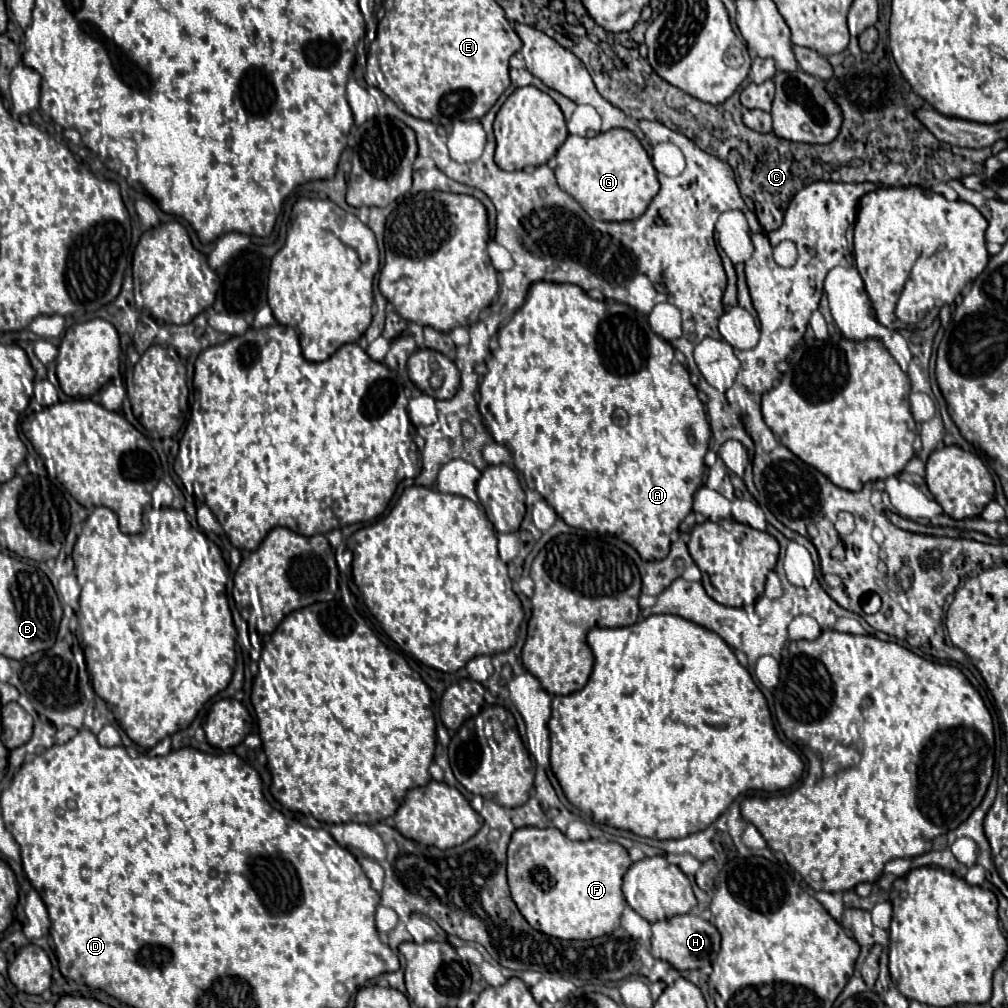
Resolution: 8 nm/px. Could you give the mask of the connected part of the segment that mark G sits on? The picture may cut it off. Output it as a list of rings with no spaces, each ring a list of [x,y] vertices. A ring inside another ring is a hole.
[[[612,128],[594,138],[568,136],[556,154],[556,180],[578,204],[594,218],[606,222],[624,222],[640,218],[650,200],[658,194],[660,182],[656,168],[640,140],[624,128]]]

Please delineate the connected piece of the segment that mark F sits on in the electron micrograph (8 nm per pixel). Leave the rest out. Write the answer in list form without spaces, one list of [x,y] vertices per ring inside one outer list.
[[[520,828],[508,846],[512,900],[528,924],[548,936],[590,940],[614,932],[626,908],[622,876],[632,860],[618,842],[572,842],[558,828]]]

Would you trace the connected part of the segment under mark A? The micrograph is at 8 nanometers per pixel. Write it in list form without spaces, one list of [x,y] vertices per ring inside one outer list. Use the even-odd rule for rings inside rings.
[[[536,282],[520,312],[512,316],[512,320],[498,330],[500,348],[492,352],[488,362],[486,376],[480,380],[480,404],[478,410],[486,422],[490,422],[490,412],[496,422],[498,442],[512,454],[514,466],[524,474],[526,482],[532,482],[532,488],[556,510],[556,514],[574,528],[612,534],[630,544],[642,560],[662,560],[670,552],[670,534],[680,526],[680,522],[692,512],[692,498],[696,490],[704,484],[704,456],[710,444],[710,424],[706,420],[704,404],[698,398],[696,388],[690,382],[688,370],[674,358],[674,348],[664,338],[656,336],[648,326],[648,320],[642,312],[618,304],[618,312],[612,312],[608,302],[598,302],[586,296],[586,292],[574,284],[552,284],[552,282]],[[622,408],[628,412],[628,424],[620,426],[614,422],[614,410]]]

